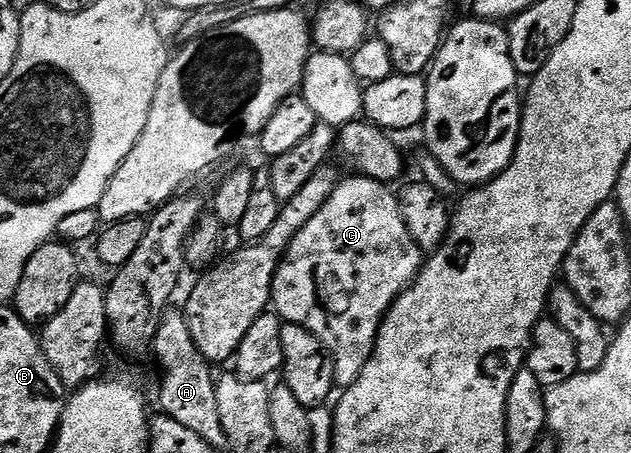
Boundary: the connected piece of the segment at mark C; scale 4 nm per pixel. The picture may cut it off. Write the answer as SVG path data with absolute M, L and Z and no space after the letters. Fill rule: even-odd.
M351 174L348 180L347 177L340 179L325 206L321 206L291 239L273 278L271 304L274 311L286 323L309 330L309 334L323 343L335 363L335 383L340 389L353 386L353 382L361 378L361 370L365 370L365 362L369 362L385 314L423 267L425 253L413 242L409 226L405 226L405 218L401 218L398 195L391 191L388 185L370 180L368 176Z

